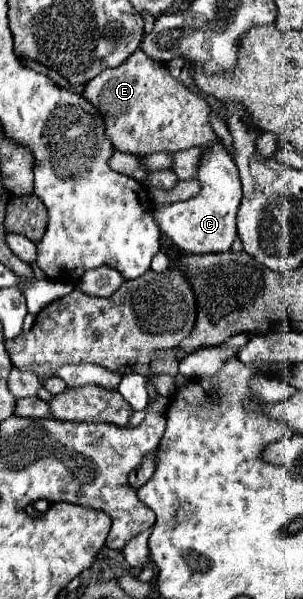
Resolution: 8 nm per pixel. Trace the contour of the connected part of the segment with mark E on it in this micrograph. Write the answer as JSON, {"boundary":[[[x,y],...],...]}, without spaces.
{"boundary":[[[136,50],[118,68],[108,68],[92,78],[82,96],[102,114],[106,136],[112,146],[126,154],[146,156],[152,152],[178,152],[216,140],[208,122],[208,102],[192,94],[170,76],[166,66],[160,66],[142,50]]]}

